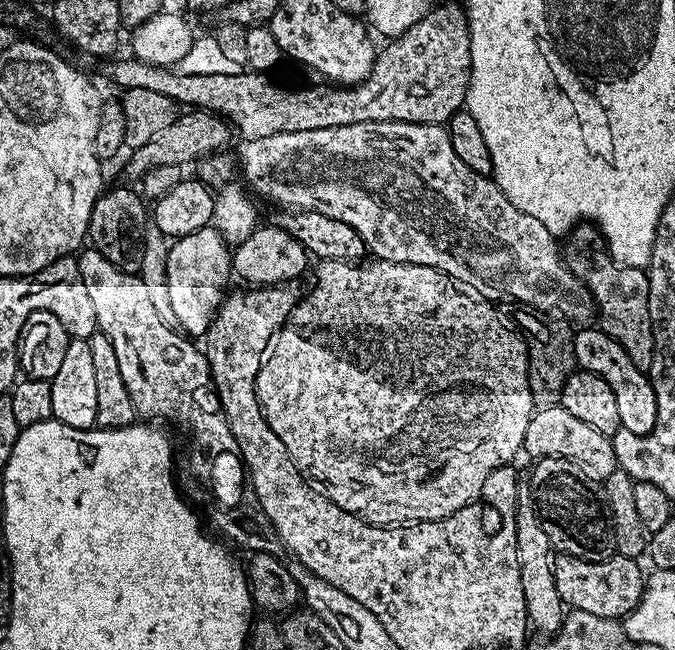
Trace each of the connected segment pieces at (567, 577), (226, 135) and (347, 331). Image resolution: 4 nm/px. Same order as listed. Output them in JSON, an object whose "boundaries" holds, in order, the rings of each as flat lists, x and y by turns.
{"boundaries":[[[560,554,554,562,554,582,569,609,598,614,598,618,620,620,635,610,644,593,646,572,638,565,636,560,619,554,613,554,602,562,586,562,582,558]],[[188,110,185,113,185,116,184,113,177,115,176,120,150,138,150,142,131,150,128,160,130,175,143,178,150,170,154,170,154,166,192,166,205,156,225,151,229,147,234,132,223,116,199,110]],[[372,258,360,263,321,260,315,268,316,281,312,289,297,299,284,327,276,333,256,379,262,414,266,422,270,422,270,430,274,430,274,434,282,438,286,450,290,450,294,466,298,466,303,476,326,498,330,498,330,502,342,506,342,510,353,512,369,524,403,526,414,524,417,520,441,520,473,503,479,497,482,482,490,478,492,471,503,464,512,464,515,456,521,455,526,426,530,426,534,405,528,377,528,345,523,335,515,327,507,328,489,301,477,298,447,274,430,266,395,264]]]}

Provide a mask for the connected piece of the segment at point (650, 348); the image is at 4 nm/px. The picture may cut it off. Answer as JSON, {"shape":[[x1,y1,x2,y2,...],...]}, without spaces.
{"shape":[[576,226,567,233,562,255,585,288,598,298,598,324,630,354,634,366,647,370,654,358,654,330,650,322,650,282,643,268,624,268,605,251,604,237,595,226]]}

